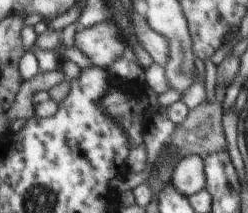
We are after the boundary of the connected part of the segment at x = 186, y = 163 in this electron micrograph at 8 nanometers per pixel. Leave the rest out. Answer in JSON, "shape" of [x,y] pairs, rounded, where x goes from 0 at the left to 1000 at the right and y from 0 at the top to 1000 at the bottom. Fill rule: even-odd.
{"shape":[[[794,723],[750,728],[702,789],[690,859],[738,920],[778,920],[827,883],[823,746]]]}

